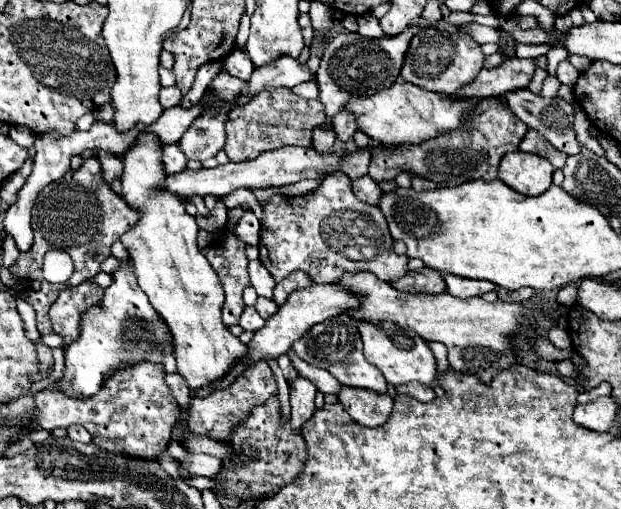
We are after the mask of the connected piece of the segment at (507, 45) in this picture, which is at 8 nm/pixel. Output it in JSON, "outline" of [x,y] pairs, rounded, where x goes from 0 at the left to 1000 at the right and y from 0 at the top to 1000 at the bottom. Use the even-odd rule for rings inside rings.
{"outline":[[[804,55],[804,67],[807,67],[807,79],[800,83],[804,102],[813,106],[813,110],[820,110],[820,114],[826,114],[829,110],[829,79],[826,79],[826,71],[820,63],[807,59],[807,55]]]}

